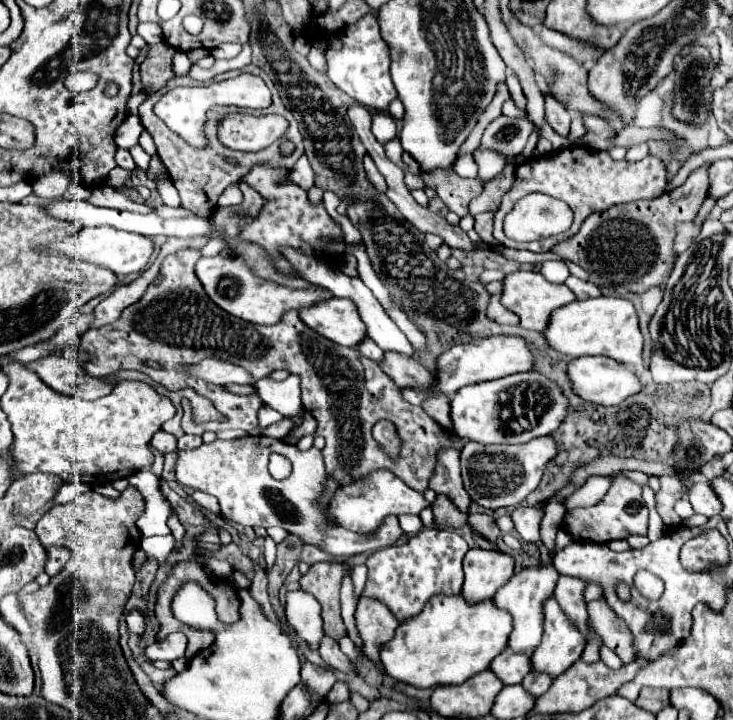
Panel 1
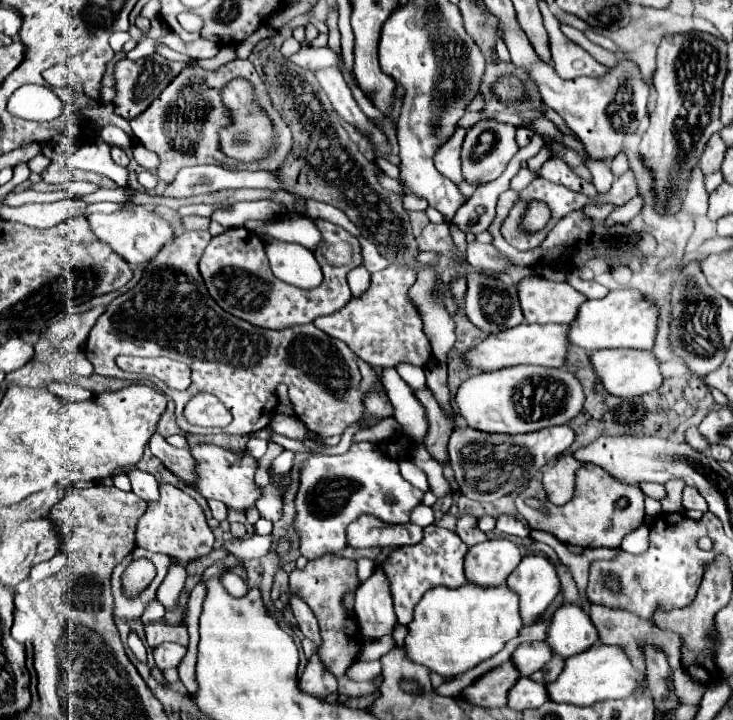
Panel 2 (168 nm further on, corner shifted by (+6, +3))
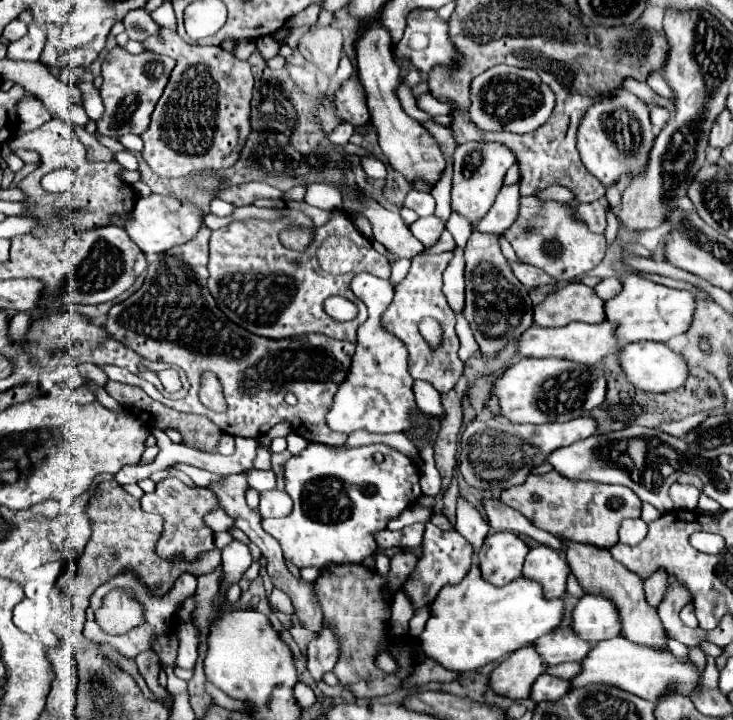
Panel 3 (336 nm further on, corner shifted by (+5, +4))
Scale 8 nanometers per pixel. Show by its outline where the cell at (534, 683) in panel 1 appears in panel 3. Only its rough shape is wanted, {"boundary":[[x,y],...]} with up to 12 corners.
{"boundary":[[565,662],[547,668],[547,674],[563,680],[575,678],[581,672],[579,662]]}

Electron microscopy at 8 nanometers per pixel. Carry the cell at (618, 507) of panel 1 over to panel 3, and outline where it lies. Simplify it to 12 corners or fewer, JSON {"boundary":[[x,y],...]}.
{"boundary":[[529,474],[501,500],[557,538],[611,548],[641,500],[625,486]]}

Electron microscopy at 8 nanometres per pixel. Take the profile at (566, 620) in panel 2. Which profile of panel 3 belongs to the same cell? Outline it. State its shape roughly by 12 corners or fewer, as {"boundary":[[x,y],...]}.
{"boundary":[[605,596],[577,602],[571,626],[595,644],[621,634],[621,616]]}

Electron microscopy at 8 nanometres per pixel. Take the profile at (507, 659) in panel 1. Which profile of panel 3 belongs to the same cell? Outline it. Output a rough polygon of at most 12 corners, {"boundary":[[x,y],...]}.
{"boundary":[[571,626],[535,642],[549,664],[581,662],[593,648]]}

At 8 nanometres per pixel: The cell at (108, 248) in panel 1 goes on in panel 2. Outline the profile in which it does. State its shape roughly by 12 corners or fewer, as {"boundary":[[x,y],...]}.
{"boundary":[[146,207],[88,215],[90,229],[132,269],[172,239]]}

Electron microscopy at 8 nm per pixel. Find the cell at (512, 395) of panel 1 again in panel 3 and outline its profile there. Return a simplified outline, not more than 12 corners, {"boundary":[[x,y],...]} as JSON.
{"boundary":[[521,358],[495,380],[501,416],[567,422],[605,402],[601,366]]}

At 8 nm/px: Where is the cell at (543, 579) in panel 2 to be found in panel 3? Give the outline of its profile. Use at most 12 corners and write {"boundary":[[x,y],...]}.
{"boundary":[[549,546],[531,548],[523,576],[545,598],[563,596],[569,564]]}

